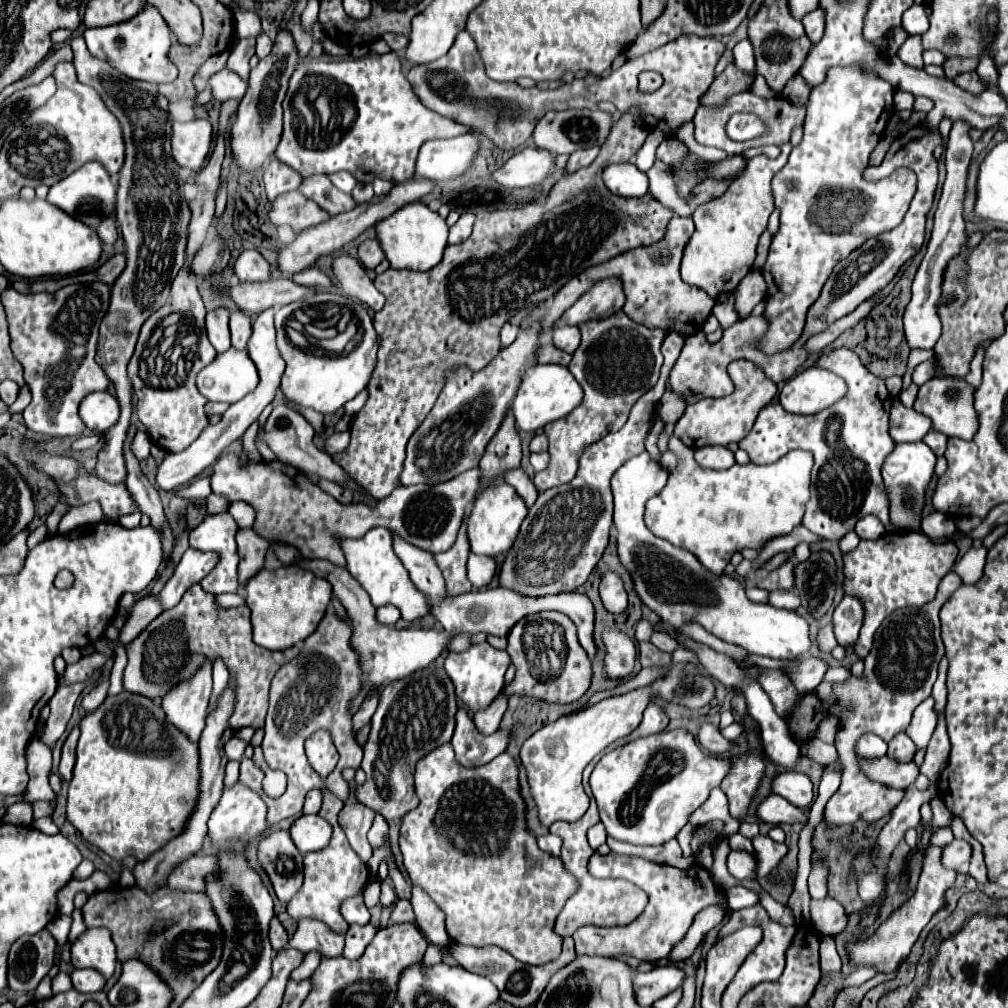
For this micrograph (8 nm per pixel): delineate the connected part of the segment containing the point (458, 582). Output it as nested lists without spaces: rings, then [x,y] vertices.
[[[464,518],[464,524],[460,526],[454,546],[450,550],[434,556],[438,568],[444,574],[450,594],[464,594],[464,592],[472,590],[472,584],[466,578],[468,554],[470,554],[470,542],[468,542],[468,534],[466,534],[466,518]]]

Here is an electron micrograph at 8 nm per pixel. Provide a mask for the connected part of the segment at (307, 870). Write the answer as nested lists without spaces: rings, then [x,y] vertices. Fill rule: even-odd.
[[[322,790],[322,794],[324,794],[324,800],[322,800],[322,808],[318,814],[332,824],[334,834],[332,834],[328,848],[324,848],[320,852],[310,852],[304,856],[304,884],[302,884],[300,892],[288,902],[286,912],[290,914],[290,918],[294,922],[298,922],[302,918],[314,918],[314,920],[324,922],[332,932],[344,936],[348,930],[348,924],[340,914],[340,904],[344,900],[360,894],[362,886],[370,880],[370,870],[360,860],[360,856],[350,848],[346,836],[344,836],[344,830],[338,824],[338,812],[342,810],[342,800],[338,796],[334,796],[330,790]]]

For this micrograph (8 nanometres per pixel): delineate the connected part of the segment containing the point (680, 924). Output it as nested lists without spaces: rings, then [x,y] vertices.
[[[594,852],[588,860],[588,872],[594,878],[624,878],[638,888],[642,888],[650,902],[646,910],[630,924],[626,926],[580,926],[572,938],[576,942],[576,954],[598,954],[598,956],[634,956],[638,960],[662,960],[668,958],[674,946],[686,936],[694,916],[712,904],[718,904],[724,900],[724,894],[716,890],[712,876],[706,868],[700,864],[692,864],[688,870],[678,870],[674,866],[666,864],[654,864],[650,860],[644,860],[640,856],[628,856],[628,854],[600,854]]]

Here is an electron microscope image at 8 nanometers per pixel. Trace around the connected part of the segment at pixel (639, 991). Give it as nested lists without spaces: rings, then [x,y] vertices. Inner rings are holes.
[[[674,964],[670,966],[658,966],[646,974],[636,974],[634,984],[636,984],[636,1000],[638,1004],[652,1006],[656,1000],[664,998],[666,994],[674,992],[676,988],[682,988],[686,980],[684,970],[676,968]]]

